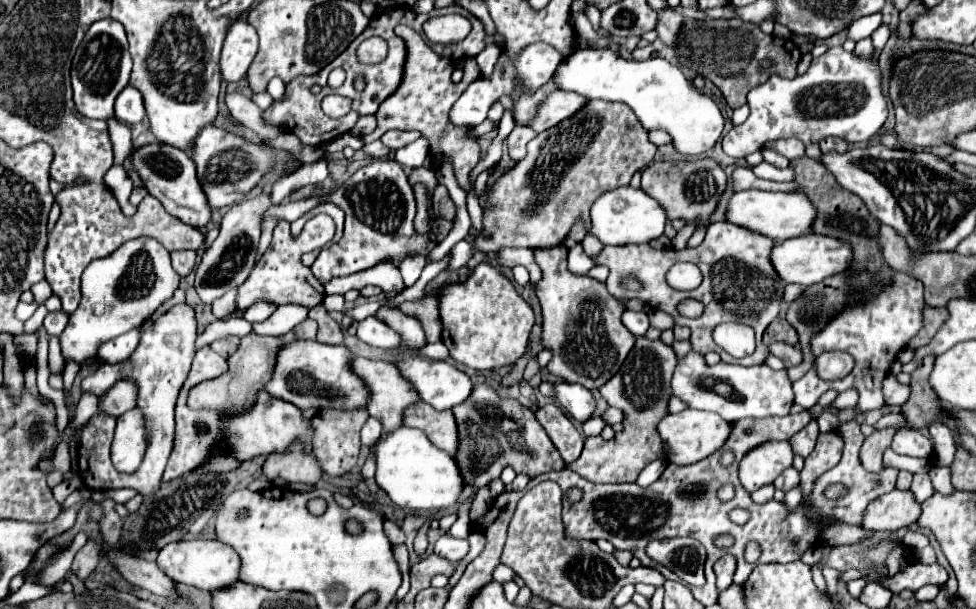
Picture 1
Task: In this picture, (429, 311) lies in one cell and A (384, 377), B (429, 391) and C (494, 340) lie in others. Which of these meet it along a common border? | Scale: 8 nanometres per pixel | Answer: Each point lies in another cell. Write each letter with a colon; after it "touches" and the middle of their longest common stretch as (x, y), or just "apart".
A: apart
B: touches (418, 319)
C: touches (439, 315)

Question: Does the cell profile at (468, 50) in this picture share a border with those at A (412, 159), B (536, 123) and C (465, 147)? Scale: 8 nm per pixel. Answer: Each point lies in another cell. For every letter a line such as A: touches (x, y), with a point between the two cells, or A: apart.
A: apart
B: apart
C: touches (438, 53)

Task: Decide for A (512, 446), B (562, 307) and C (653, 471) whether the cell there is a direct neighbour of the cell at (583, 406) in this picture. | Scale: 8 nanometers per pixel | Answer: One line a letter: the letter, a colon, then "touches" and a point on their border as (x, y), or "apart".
A: apart
B: touches (574, 382)
C: apart

